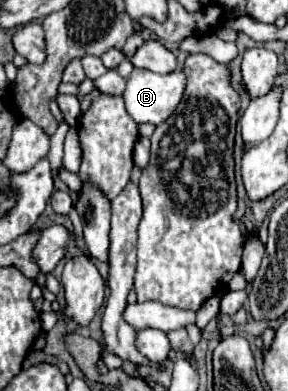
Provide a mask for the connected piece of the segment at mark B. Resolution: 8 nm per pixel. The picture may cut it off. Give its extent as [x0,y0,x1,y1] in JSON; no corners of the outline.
[123,68,185,126]

